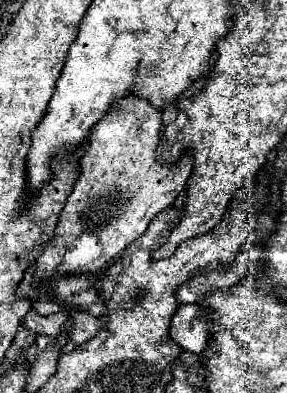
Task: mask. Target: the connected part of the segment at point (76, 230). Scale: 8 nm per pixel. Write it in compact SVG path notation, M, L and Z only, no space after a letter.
M129 93L125 95L125 99L119 99L91 129L89 145L81 157L81 175L75 181L71 195L67 197L51 241L37 257L37 271L41 271L41 279L51 279L67 273L101 273L113 261L113 257L117 257L127 245L131 245L135 239L139 239L139 235L145 233L147 225L157 213L175 203L191 175L193 155L183 153L173 165L161 163L157 159L163 125L161 115L163 111L159 107L153 107L147 99L139 99L137 95Z

